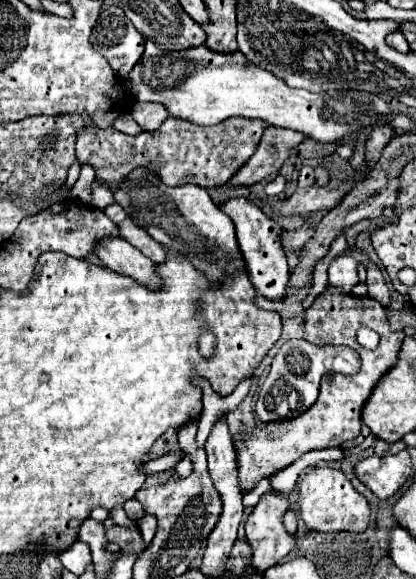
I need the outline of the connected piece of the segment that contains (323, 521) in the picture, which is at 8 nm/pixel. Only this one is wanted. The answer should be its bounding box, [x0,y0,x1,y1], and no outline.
[298,466,370,532]

